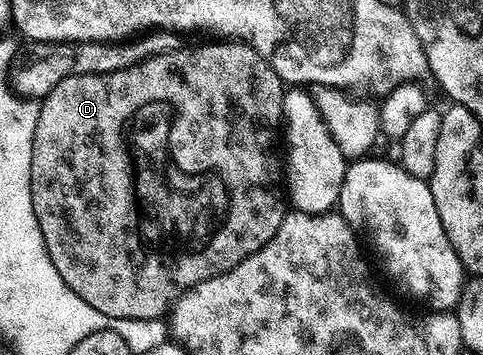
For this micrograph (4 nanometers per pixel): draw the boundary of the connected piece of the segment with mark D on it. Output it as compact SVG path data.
M223 39L220 45L195 45L174 49L161 55L147 57L139 65L134 65L121 71L112 73L102 73L101 75L73 75L69 79L61 79L53 91L49 91L47 96L42 98L39 114L37 115L37 131L33 131L33 163L31 164L31 198L33 199L33 211L37 215L37 223L41 227L41 235L45 239L45 248L53 267L57 267L57 275L65 279L65 283L77 295L81 295L84 305L101 311L101 315L109 315L113 319L145 319L146 321L157 321L168 316L169 310L175 302L187 292L188 289L197 287L197 283L205 283L205 279L213 279L249 259L253 251L261 251L273 235L277 235L277 227L285 219L289 212L289 198L285 192L285 165L281 160L281 122L283 121L283 94L285 92L285 83L269 67L269 63L262 55L250 45L239 39Z

